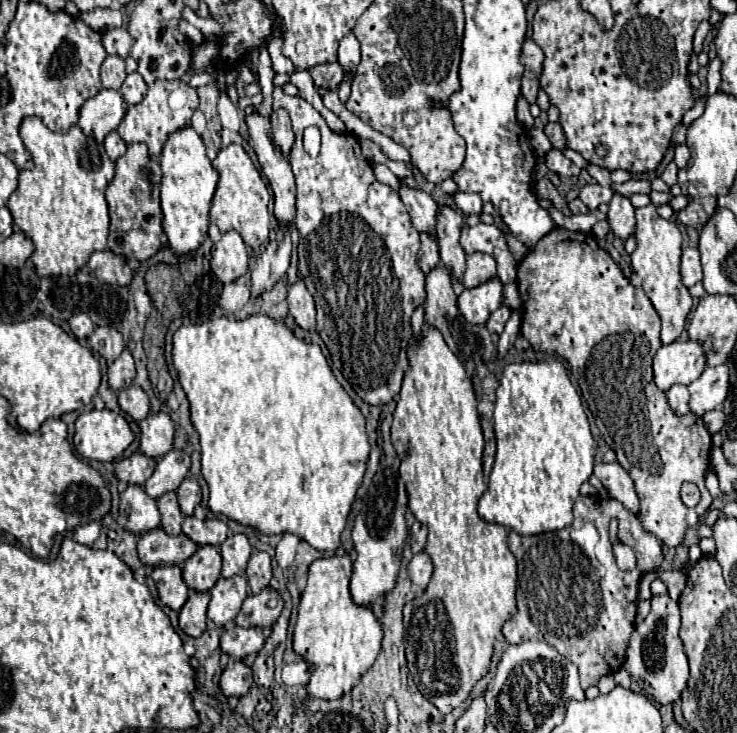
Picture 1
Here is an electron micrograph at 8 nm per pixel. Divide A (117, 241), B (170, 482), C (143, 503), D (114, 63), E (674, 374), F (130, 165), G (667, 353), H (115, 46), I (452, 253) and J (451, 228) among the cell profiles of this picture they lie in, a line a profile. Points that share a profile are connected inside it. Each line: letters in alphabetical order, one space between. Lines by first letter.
A F
B
C
D
E G
H
I J

